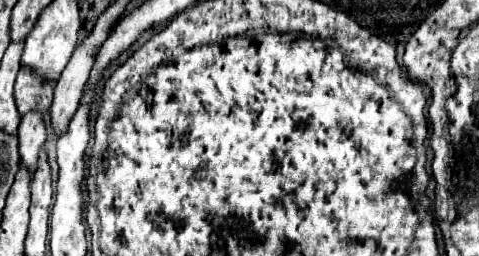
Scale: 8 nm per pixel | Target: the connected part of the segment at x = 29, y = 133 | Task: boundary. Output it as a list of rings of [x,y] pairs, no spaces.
[[[25,114],[21,118],[19,124],[19,156],[21,156],[21,164],[29,170],[29,174],[33,176],[37,170],[37,160],[39,160],[39,150],[43,148],[47,130],[45,130],[45,122],[41,114]]]

